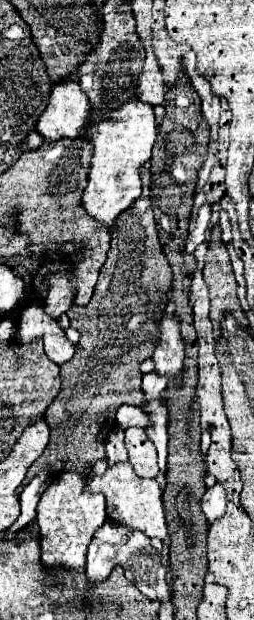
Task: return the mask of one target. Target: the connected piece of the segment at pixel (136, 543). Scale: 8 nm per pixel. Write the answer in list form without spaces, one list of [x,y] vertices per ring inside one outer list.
[[[106,522],[96,534],[94,540],[88,548],[88,558],[86,558],[86,578],[88,578],[88,588],[104,582],[112,568],[120,565],[123,567],[128,580],[136,580],[138,590],[150,598],[158,600],[164,604],[164,600],[170,600],[168,596],[168,584],[166,584],[166,568],[160,562],[160,554],[150,546],[150,538],[144,536],[142,532],[134,532],[122,524],[116,522]]]

